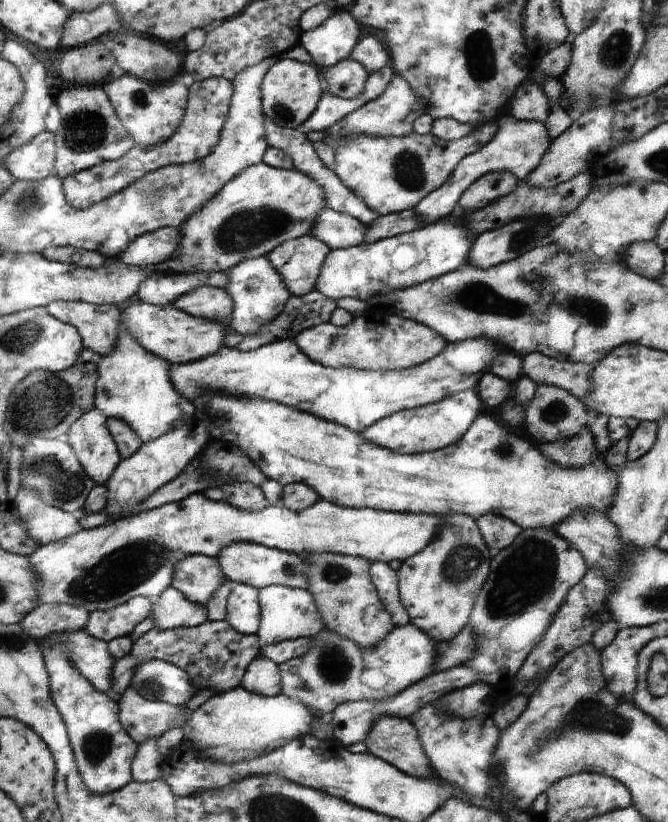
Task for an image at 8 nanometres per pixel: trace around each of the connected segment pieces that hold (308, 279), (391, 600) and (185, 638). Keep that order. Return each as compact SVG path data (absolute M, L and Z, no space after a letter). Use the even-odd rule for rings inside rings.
M311 234L286 241L265 257L280 273L289 291L296 296L316 290L321 268L332 249Z
M374 561L372 564L372 579L380 594L381 600L393 617L396 626L410 623L410 617L402 606L399 597L399 580L397 571L393 570L388 563Z
M224 619L221 621L204 621L195 627L176 627L173 629L151 628L146 634L133 641L132 651L122 658L116 659L113 671L114 698L118 698L130 687L130 681L135 674L133 663L160 659L177 665L180 669L189 672L194 686L200 689L213 689L216 694L223 693L237 686L248 665L261 652L257 635L245 635L230 626Z

